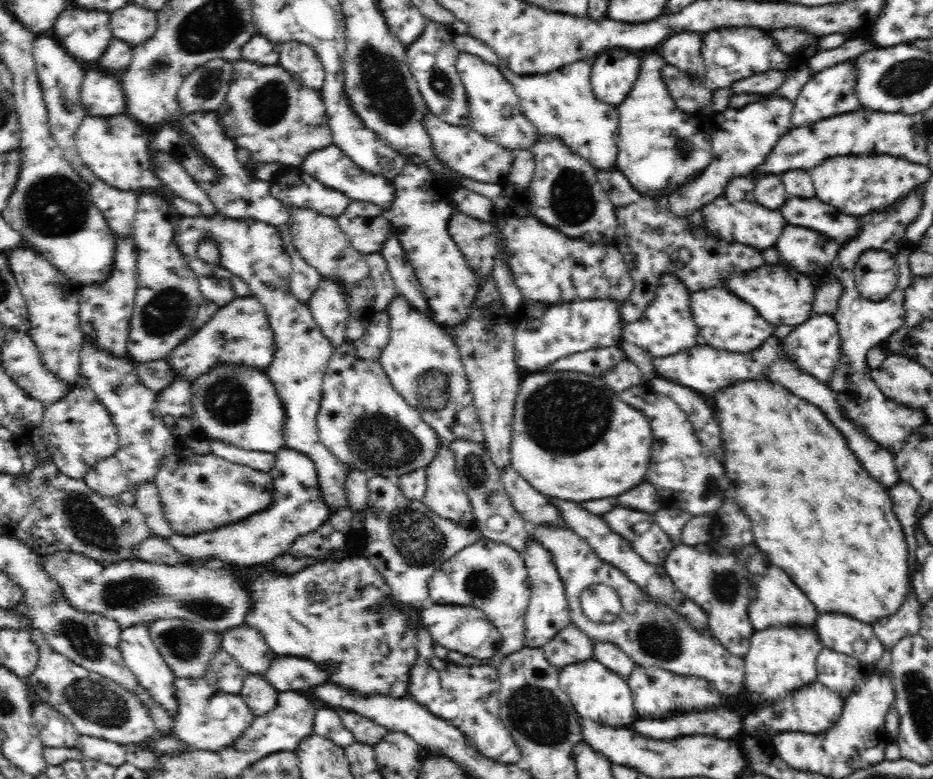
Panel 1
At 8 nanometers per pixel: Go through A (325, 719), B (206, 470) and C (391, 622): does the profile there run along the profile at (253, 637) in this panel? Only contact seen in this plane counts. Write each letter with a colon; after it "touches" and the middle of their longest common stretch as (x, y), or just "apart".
A: apart
B: apart
C: touches (263, 637)

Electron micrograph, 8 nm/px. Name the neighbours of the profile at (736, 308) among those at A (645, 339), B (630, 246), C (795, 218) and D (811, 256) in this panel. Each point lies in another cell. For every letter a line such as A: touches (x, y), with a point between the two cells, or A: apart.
A: touches (693, 318)
B: touches (704, 287)
C: apart
D: apart

